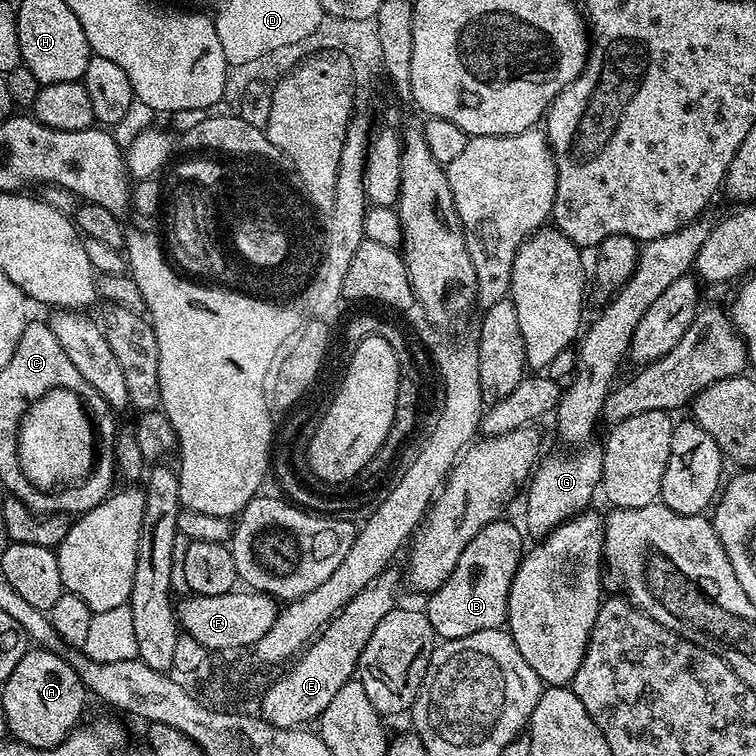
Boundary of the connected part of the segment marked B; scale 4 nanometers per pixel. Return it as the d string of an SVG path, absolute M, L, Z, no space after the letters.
M507 518L491 520L486 527L478 530L478 534L474 534L474 538L470 538L470 546L462 550L462 558L458 558L458 566L454 566L450 578L446 578L446 582L442 582L442 586L427 597L426 611L430 625L441 641L466 638L467 635L477 634L478 631L505 627L510 586L514 582L514 574L518 570L520 559L526 551L525 533L517 528Z

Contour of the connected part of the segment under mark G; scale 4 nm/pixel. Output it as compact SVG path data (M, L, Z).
M694 220L674 234L647 241L639 249L639 260L629 280L599 309L600 317L589 328L587 325L578 344L575 372L561 391L554 413L556 432L560 435L561 442L584 445L573 456L552 456L548 461L545 459L533 471L526 488L528 497L524 500L523 527L529 537L547 536L559 524L565 524L573 516L585 511L591 505L588 503L591 502L592 495L595 492L597 495L604 465L604 449L599 443L588 443L596 432L596 423L601 423L604 403L617 379L616 371L619 370L620 363L625 363L634 330L638 322L642 322L642 314L650 310L654 298L658 298L658 294L662 294L662 290L666 290L666 286L670 286L674 278L687 276L693 271L698 250L702 250L702 242L706 242L706 234L710 234L712 229L712 224L706 220Z

